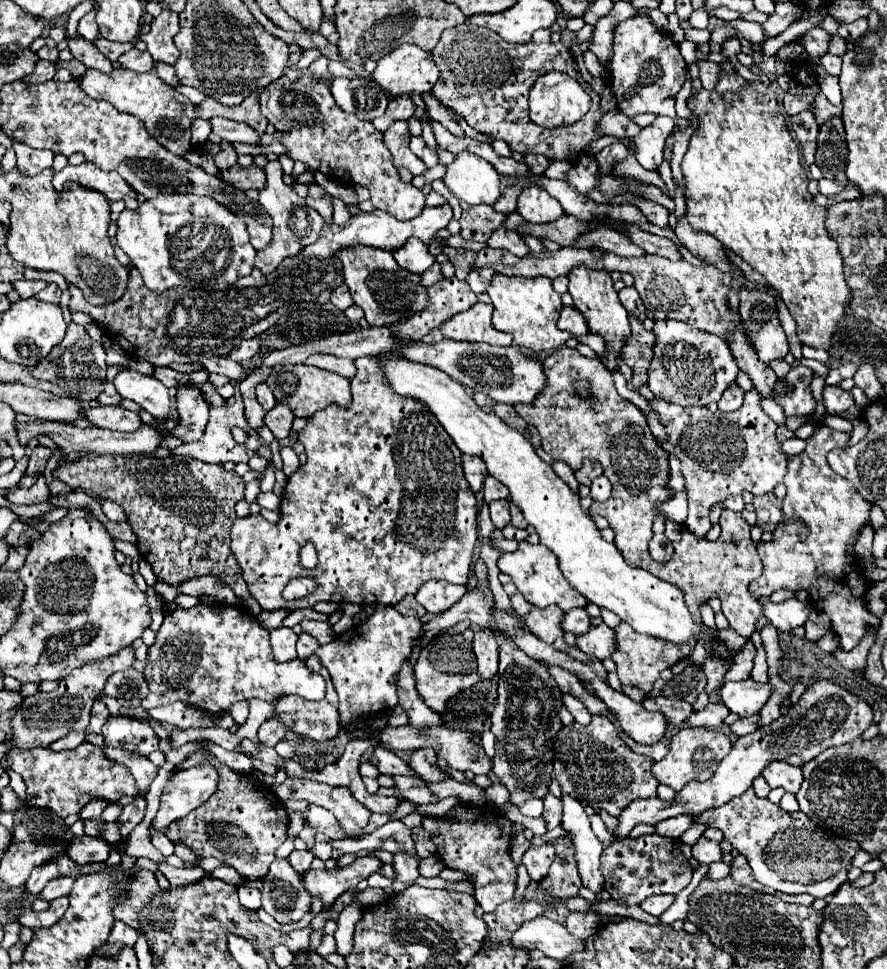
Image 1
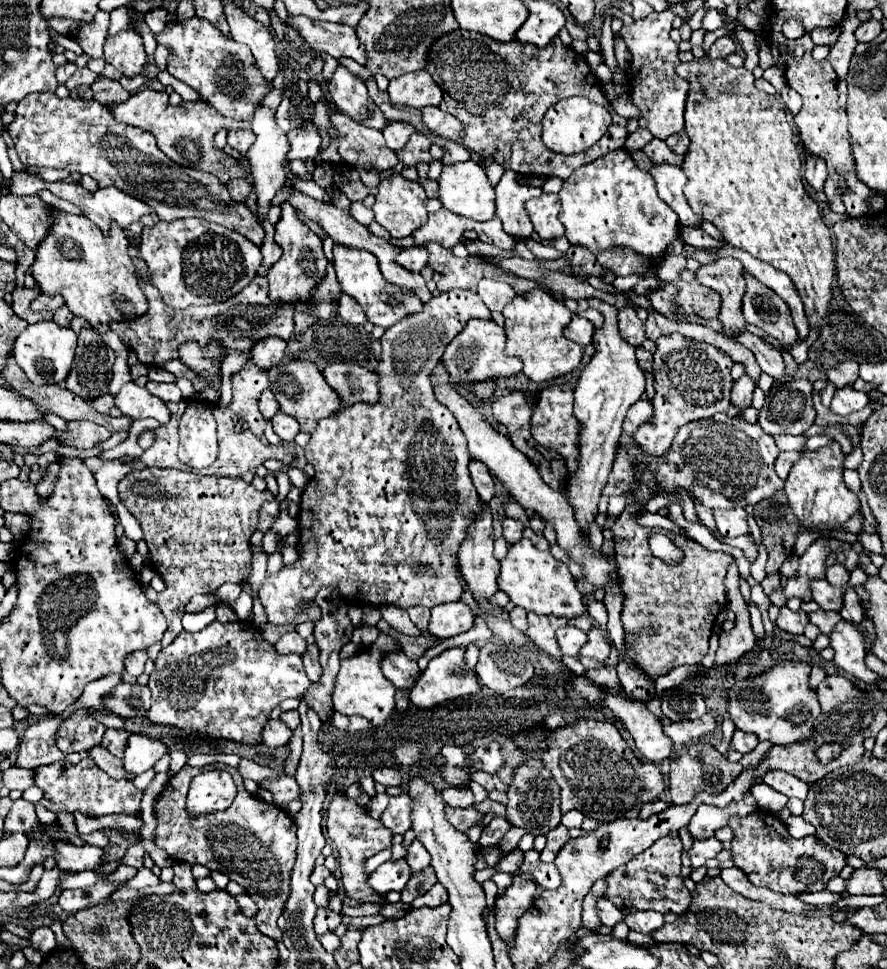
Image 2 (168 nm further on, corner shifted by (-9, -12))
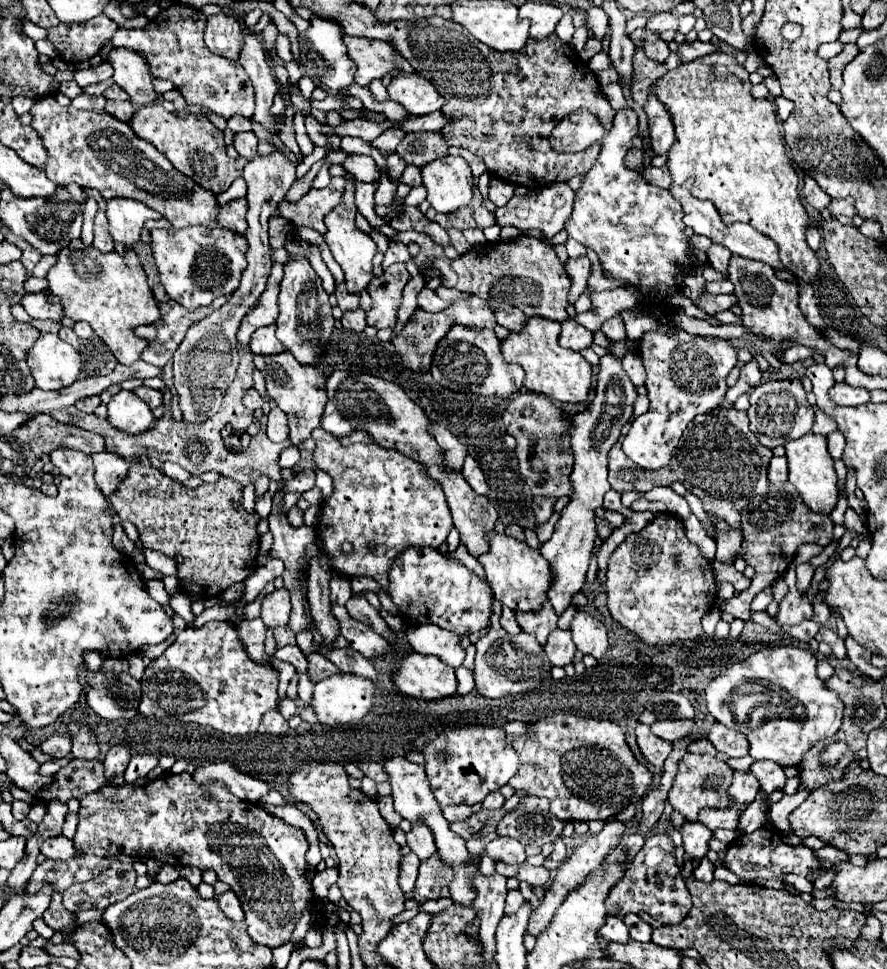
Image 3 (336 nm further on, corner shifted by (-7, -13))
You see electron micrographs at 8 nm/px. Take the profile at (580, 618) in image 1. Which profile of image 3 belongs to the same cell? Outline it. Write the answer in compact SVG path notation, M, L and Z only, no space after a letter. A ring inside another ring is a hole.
M556 628L550 636L548 636L548 642L544 646L550 662L554 666L566 666L566 664L572 664L572 658L576 654L576 646L572 642L572 636L570 636L570 630L560 630Z

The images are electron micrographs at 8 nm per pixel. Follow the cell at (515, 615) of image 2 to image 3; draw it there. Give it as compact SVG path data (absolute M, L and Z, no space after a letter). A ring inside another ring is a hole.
M506 606L502 608L500 624L502 624L502 628L504 628L508 634L518 634L518 632L522 632L520 624L516 622L516 612L514 612L512 608L506 608Z

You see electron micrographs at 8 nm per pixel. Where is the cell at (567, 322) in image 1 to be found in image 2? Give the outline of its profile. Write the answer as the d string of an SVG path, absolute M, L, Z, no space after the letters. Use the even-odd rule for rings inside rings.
M574 315L574 317L572 317L572 321L568 323L568 327L564 329L564 335L566 335L570 341L574 341L574 343L578 343L578 345L586 347L586 345L590 345L590 343L592 343L594 325L592 325L588 319Z

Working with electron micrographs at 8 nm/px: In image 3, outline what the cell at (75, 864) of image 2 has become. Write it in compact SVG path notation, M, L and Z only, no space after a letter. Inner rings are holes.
M56 836L56 838L50 838L50 840L44 840L42 842L42 854L46 858L52 858L52 860L72 860L74 856L80 856L78 848L74 848L74 842L68 840L66 836Z

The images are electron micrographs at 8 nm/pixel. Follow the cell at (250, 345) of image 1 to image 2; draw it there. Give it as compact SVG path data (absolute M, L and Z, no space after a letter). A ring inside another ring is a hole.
M264 337L260 339L252 349L252 363L256 363L260 369L268 369L272 365L278 365L284 357L286 341L280 337Z

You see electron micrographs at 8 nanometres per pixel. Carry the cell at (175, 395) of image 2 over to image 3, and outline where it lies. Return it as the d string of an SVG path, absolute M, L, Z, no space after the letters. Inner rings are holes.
M140 386L134 390L146 404L150 404L150 408L158 408L162 404L162 392L148 388L148 386Z

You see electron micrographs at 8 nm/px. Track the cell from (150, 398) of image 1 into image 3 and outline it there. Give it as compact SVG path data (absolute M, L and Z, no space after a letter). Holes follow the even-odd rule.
M120 390L108 402L108 422L118 430L138 434L148 430L154 420L152 408L130 390Z

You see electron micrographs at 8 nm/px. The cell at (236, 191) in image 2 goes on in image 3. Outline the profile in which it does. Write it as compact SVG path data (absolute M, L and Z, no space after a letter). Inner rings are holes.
M236 198L236 200L228 202L222 208L222 212L218 214L218 226L230 228L232 232L238 232L238 234L244 234L244 230L246 230L246 210L248 210L246 198Z

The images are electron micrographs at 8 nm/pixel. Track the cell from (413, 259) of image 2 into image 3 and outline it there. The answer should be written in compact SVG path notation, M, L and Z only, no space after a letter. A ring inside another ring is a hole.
M390 242L386 254L384 254L384 260L382 260L382 268L388 268L390 264L394 262L408 262L412 256L408 252L408 246L400 244L400 242Z

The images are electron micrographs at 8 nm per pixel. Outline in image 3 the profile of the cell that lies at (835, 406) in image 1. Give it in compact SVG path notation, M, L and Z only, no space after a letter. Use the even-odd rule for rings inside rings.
M846 382L834 384L830 388L830 398L840 406L860 406L870 402L870 394L866 388L854 388L854 386L848 386Z

